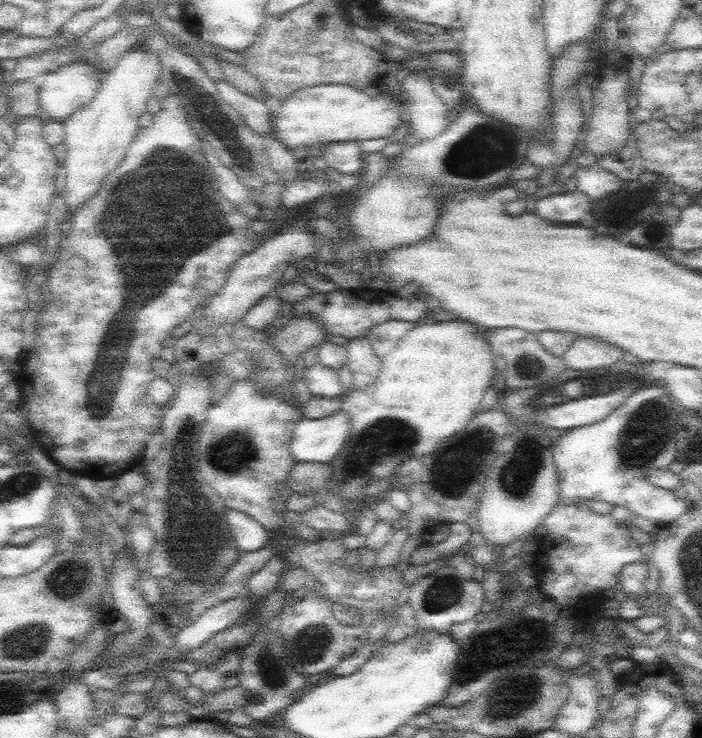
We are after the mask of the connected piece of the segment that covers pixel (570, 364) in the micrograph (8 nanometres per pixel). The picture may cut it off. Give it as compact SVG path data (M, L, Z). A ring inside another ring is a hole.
M575 338L561 358L567 370L591 372L599 368L611 368L623 360L623 350L601 342L599 338Z

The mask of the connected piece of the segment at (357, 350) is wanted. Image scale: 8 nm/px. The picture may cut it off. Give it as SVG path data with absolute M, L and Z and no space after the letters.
M359 338L347 344L347 364L345 366L353 374L351 388L363 388L375 382L375 376L381 370L381 358L373 352L373 346L367 342L367 338Z

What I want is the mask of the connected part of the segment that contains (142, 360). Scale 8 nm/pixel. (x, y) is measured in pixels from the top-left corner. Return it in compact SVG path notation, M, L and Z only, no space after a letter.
M169 92L169 98L161 100L161 112L155 114L153 124L139 132L139 136L127 148L127 156L121 160L121 164L105 178L105 184L99 188L99 192L91 200L87 200L73 218L69 218L69 224L71 224L69 234L63 234L59 240L61 242L59 256L53 262L53 268L47 272L47 286L49 286L51 300L37 314L37 326L39 326L37 338L35 338L35 342L27 354L27 360L21 368L23 376L17 376L17 384L21 390L21 402L27 410L33 442L37 446L41 446L43 454L49 456L49 460L53 460L59 468L63 468L67 472L81 474L91 480L103 480L103 478L117 480L127 470L131 470L137 462L141 462L141 452L145 448L145 442L153 434L157 434L161 428L165 408L151 402L149 396L145 396L145 394L147 394L149 384L161 374L159 356L163 350L163 342L167 338L171 338L171 332L179 324L193 320L197 308L203 308L209 304L209 300L223 288L235 262L241 256L247 256L249 252L253 252L263 242L263 238L253 232L253 220L247 220L239 210L235 210L235 206L229 200L225 200L219 194L215 170L209 166L209 162L205 160L205 156L201 152L199 130L197 130L197 126L193 126L187 120L187 112L185 112L183 104L179 102L179 96L175 96L171 92Z

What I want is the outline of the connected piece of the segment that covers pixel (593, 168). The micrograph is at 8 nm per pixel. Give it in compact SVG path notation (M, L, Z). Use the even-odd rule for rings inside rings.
M597 162L585 168L577 168L573 178L577 180L575 186L579 192L583 192L591 202L601 200L613 192L619 190L619 182L623 182L617 174L605 170L603 166L599 166Z

